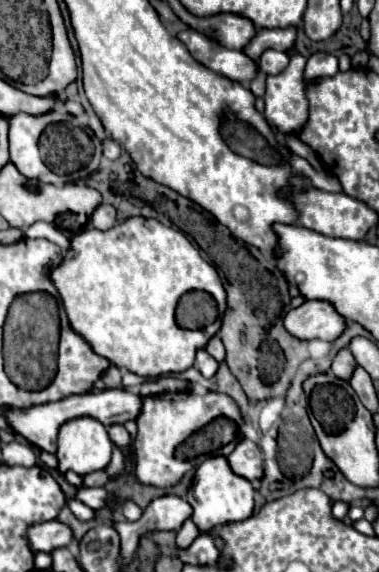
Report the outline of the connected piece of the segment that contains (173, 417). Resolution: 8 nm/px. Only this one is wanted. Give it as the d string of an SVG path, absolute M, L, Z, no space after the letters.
M173 392L173 394L161 394L161 396L147 396L143 402L143 410L137 418L137 438L133 444L137 464L135 464L135 474L141 484L157 486L157 488L169 488L175 486L185 472L193 468L193 462L197 463L197 468L209 455L201 455L190 460L179 460L175 458L175 448L185 442L193 432L201 430L209 422L213 422L219 416L233 418L235 422L243 424L243 416L235 400L227 394L217 394L217 392L207 392L203 396L193 394L193 392Z

